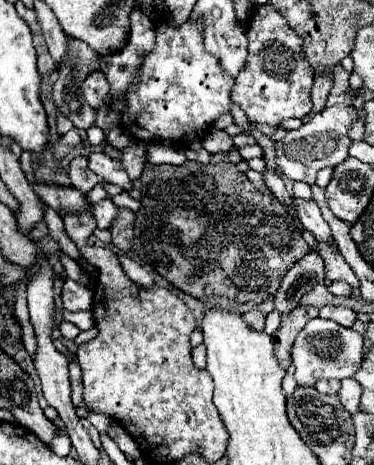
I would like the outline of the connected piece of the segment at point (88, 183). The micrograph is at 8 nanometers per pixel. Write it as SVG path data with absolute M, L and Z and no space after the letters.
M78 155L76 159L70 161L70 167L68 167L68 175L70 175L70 181L76 189L88 193L94 189L96 183L100 183L100 177L94 175L90 169L88 169L88 157L84 155Z

